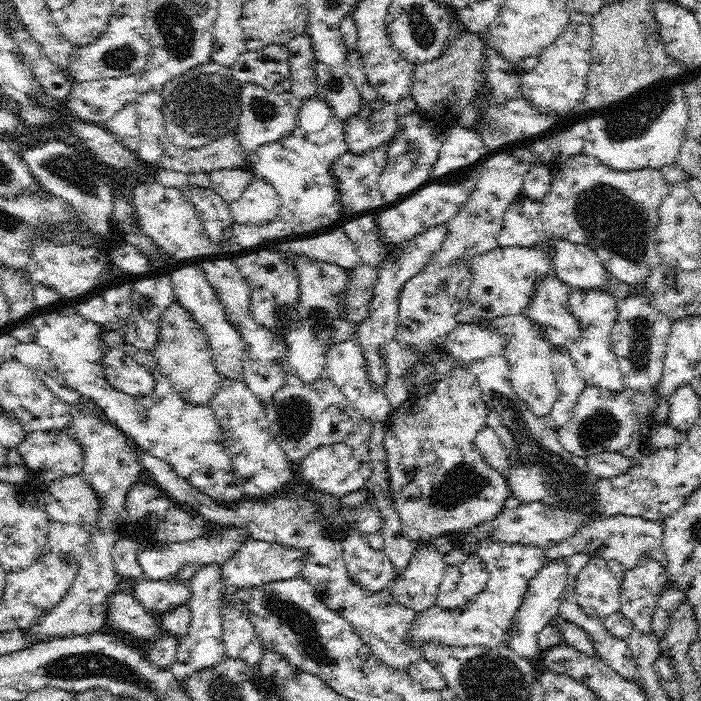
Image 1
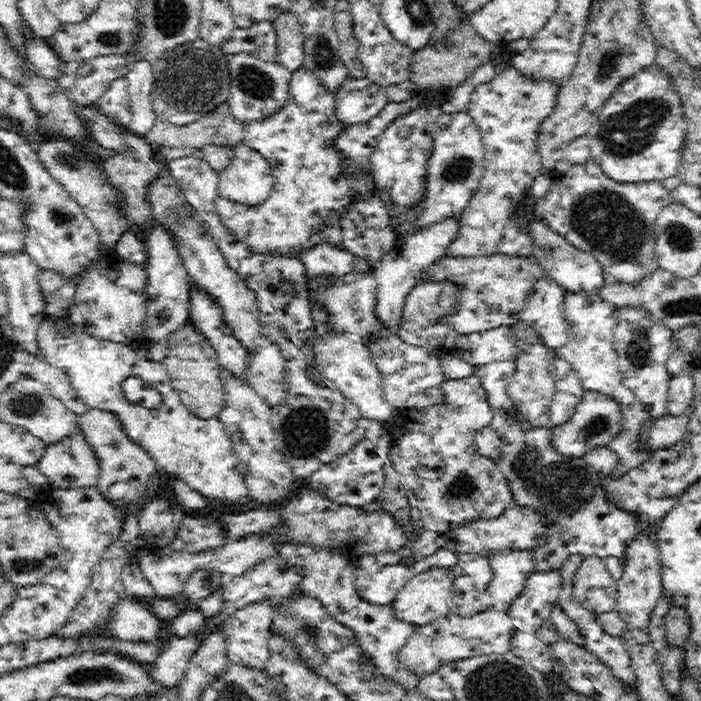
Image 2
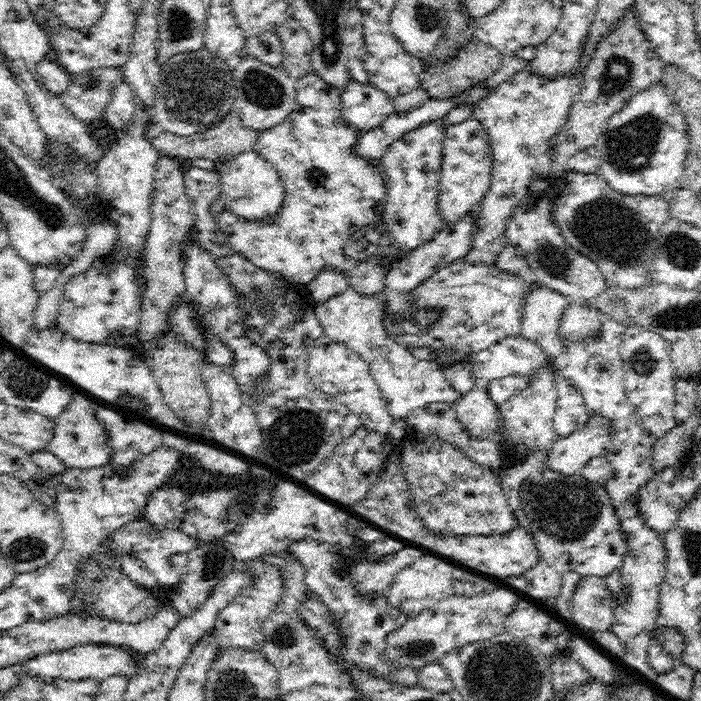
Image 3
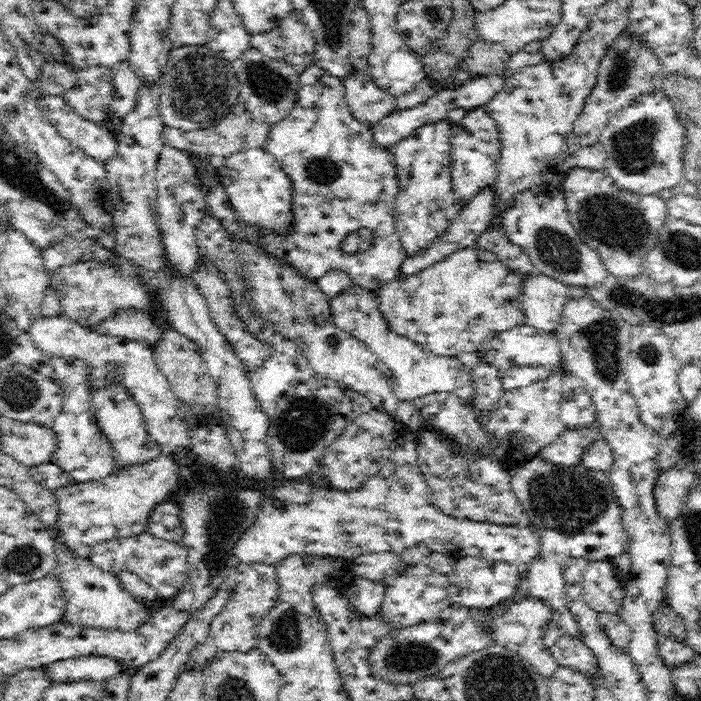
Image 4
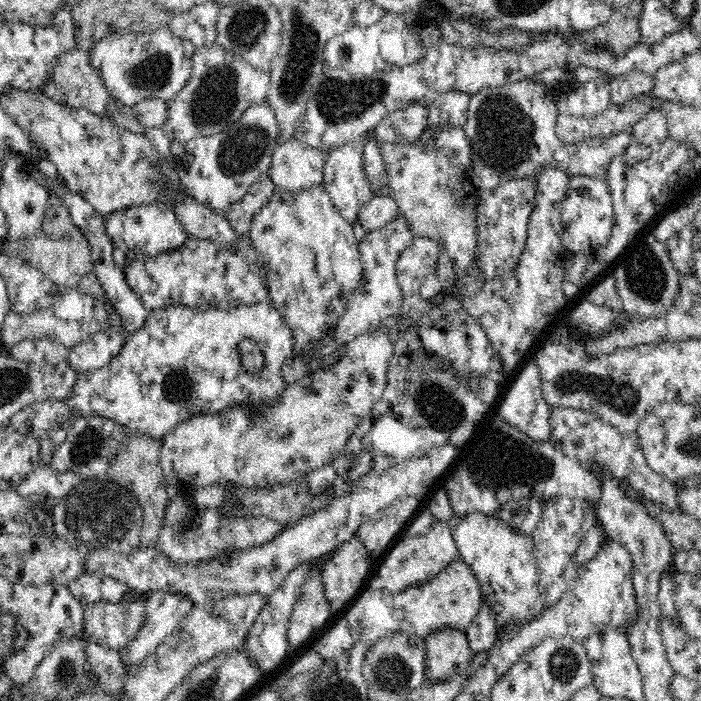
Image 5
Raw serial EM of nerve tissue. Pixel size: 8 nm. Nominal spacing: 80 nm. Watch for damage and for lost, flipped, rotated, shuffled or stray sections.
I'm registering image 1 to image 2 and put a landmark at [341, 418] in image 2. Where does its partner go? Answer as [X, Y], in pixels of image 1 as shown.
[331, 402]

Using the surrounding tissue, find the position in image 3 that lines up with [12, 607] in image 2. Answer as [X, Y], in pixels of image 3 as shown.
[11, 591]

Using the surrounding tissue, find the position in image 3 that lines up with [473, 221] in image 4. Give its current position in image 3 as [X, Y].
[469, 228]

